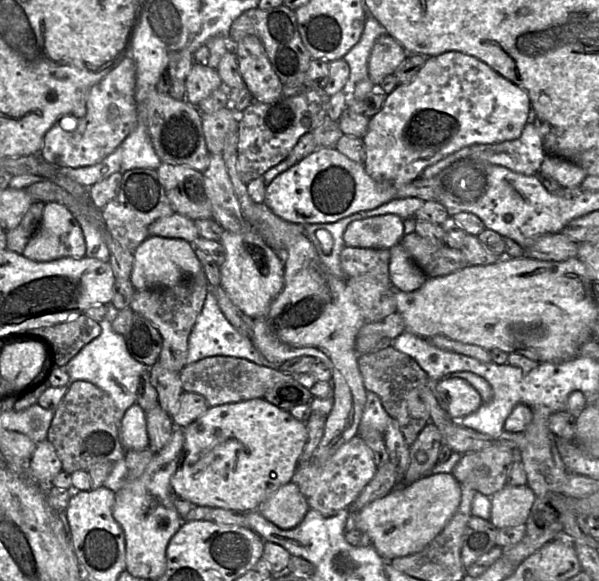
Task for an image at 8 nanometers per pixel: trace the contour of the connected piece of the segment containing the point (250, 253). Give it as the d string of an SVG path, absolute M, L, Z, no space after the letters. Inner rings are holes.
M224 230L220 243L226 251L224 263L220 266L221 283L230 300L245 315L252 319L259 319L267 315L273 300L279 295L284 287L284 260L255 232L233 233Z

